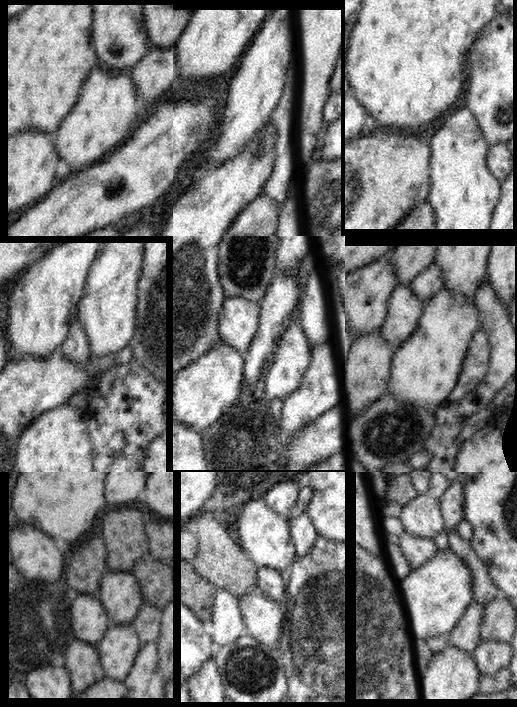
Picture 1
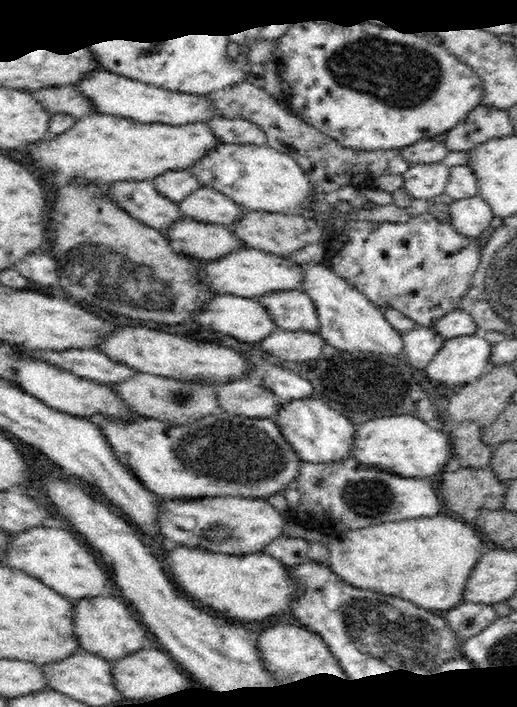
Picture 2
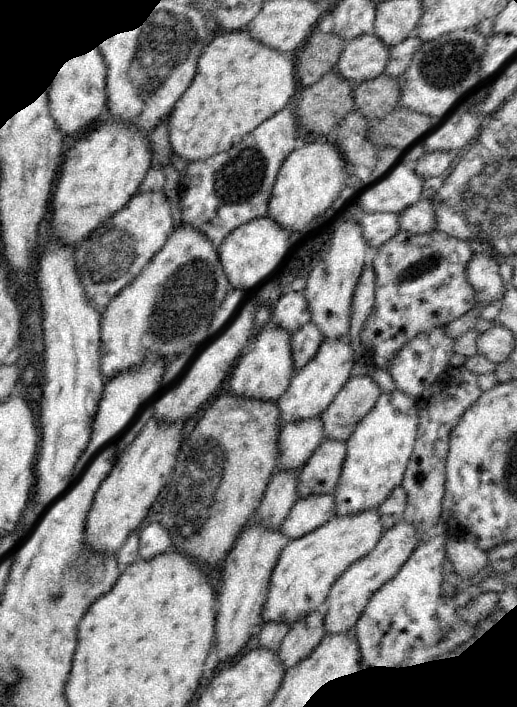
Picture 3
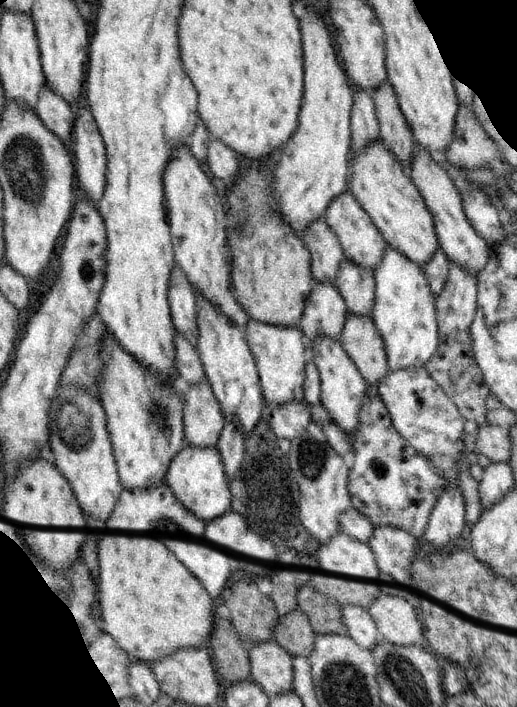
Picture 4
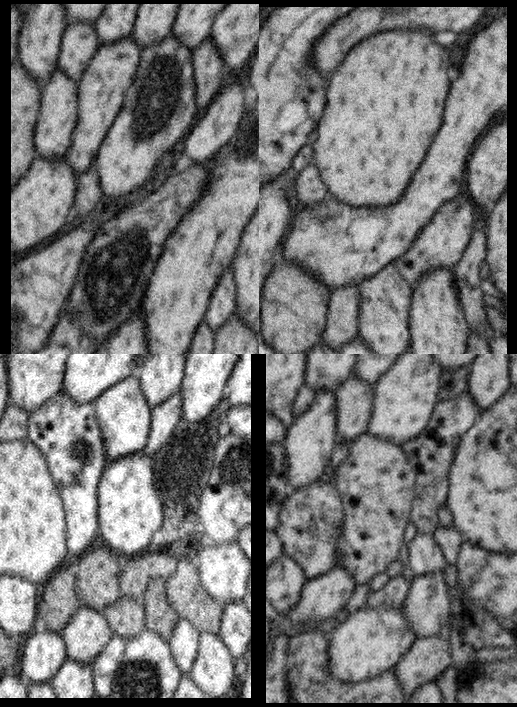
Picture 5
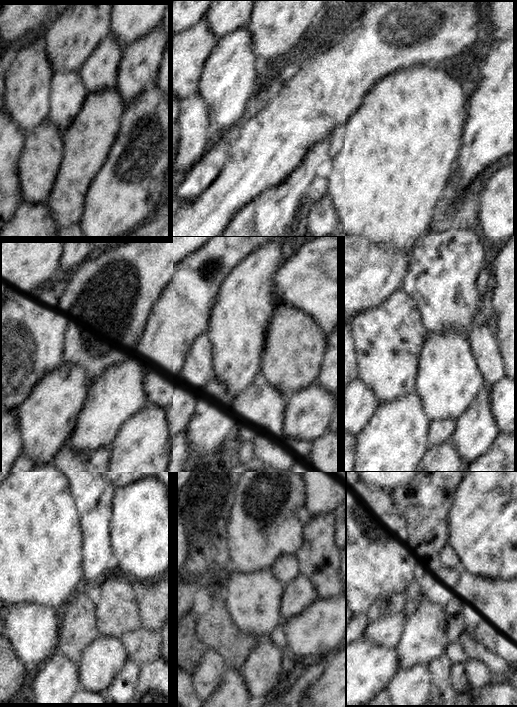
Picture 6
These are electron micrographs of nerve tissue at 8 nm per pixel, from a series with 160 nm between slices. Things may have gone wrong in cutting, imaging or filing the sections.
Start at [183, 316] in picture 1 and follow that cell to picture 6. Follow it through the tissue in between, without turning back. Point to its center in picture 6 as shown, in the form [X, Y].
[117, 394]

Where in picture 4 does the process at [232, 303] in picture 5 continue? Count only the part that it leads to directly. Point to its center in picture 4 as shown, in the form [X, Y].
[183, 304]

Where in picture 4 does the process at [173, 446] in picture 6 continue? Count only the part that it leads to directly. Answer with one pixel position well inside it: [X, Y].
[231, 447]

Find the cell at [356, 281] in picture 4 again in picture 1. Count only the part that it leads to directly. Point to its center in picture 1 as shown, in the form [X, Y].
[405, 307]

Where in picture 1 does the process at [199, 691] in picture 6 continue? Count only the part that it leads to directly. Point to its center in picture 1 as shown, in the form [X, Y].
[228, 620]

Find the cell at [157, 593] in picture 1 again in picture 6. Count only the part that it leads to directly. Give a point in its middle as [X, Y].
[143, 647]

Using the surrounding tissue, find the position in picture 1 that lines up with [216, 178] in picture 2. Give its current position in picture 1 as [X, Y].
[418, 335]

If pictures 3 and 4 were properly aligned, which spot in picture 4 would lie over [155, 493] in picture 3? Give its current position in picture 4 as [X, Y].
[213, 187]

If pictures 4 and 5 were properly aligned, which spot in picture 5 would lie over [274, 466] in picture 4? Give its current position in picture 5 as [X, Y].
[213, 439]

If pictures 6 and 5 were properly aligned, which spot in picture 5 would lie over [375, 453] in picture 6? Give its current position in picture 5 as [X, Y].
[378, 416]

